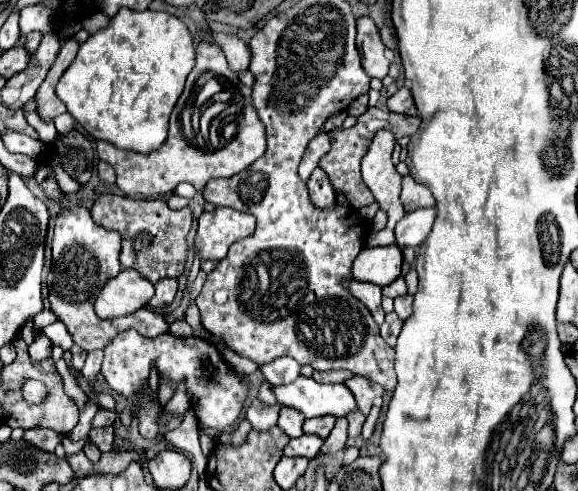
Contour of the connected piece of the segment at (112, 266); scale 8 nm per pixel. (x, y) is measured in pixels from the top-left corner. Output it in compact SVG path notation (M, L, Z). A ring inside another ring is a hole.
M70 206L62 208L60 214L54 218L54 242L52 242L52 268L48 272L48 300L50 308L58 318L66 324L66 330L70 332L74 344L78 344L82 350L98 350L104 348L118 332L134 328L146 338L156 338L164 332L168 332L168 324L164 322L162 314L150 308L140 308L134 314L128 314L124 318L114 320L102 320L94 312L94 300L98 298L98 292L104 288L108 278L118 276L122 270L118 256L120 256L120 234L106 230L98 226L90 210L84 206Z

